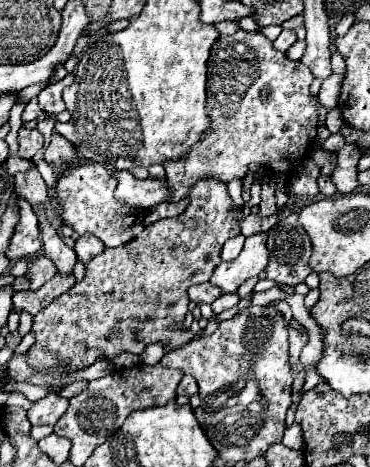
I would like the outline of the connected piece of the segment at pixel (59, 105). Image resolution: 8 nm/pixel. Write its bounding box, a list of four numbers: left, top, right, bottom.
[38,74,74,115]

